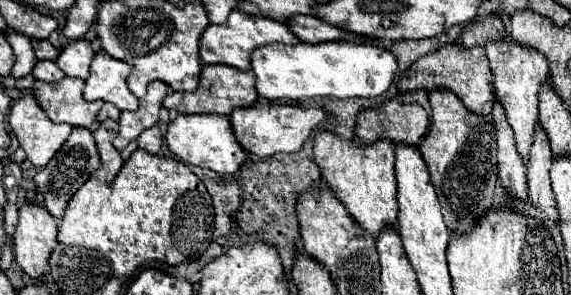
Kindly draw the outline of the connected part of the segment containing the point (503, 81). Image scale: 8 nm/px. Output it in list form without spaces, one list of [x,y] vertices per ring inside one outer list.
[[[505,36],[505,40],[493,40],[493,42],[485,44],[485,50],[487,50],[487,58],[491,62],[491,70],[493,70],[495,94],[501,100],[505,114],[507,114],[507,122],[515,132],[517,150],[523,156],[523,160],[527,160],[529,148],[533,144],[537,114],[539,114],[539,110],[537,110],[539,90],[541,90],[541,84],[549,76],[547,60],[535,48],[525,48],[523,44],[513,44],[513,40],[509,40],[509,36]]]

